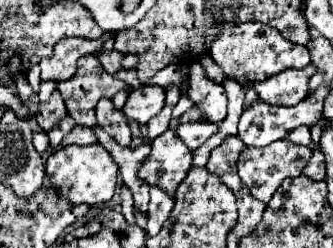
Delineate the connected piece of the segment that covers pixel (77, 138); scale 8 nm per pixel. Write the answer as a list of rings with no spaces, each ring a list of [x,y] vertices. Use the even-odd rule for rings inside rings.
[[[75,126],[73,132],[61,142],[61,146],[65,144],[97,144],[97,136],[93,132],[93,128],[87,128],[87,126]]]

